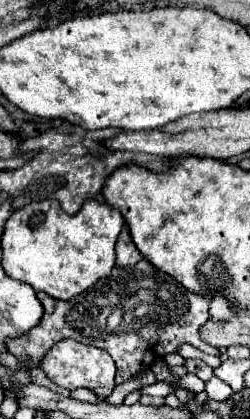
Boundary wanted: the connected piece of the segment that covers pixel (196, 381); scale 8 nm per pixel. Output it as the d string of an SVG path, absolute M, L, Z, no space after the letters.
M186 374L184 378L180 378L180 382L178 382L174 388L190 388L190 390L194 390L194 392L204 392L204 382L202 382L198 376Z

